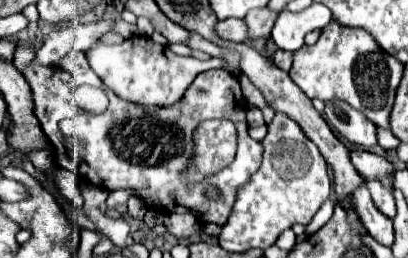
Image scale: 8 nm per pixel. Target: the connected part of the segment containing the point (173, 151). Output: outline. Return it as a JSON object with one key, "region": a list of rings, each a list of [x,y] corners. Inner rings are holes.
{"region":[[[81,53],[80,60],[74,66],[71,77],[76,86],[71,92],[71,101],[62,104],[63,114],[61,112],[58,123],[53,120],[53,116],[45,116],[43,104],[45,94],[55,94],[51,78],[55,76],[55,69],[32,61],[23,72],[33,90],[35,115],[49,143],[51,144],[49,136],[59,136],[59,132],[63,132],[69,140],[69,148],[73,150],[69,159],[58,159],[59,163],[64,165],[65,162],[74,161],[78,166],[78,177],[85,178],[84,181],[95,186],[103,186],[107,190],[137,188],[143,196],[151,196],[161,202],[163,210],[167,212],[191,212],[201,224],[225,224],[229,212],[233,210],[237,188],[241,188],[241,184],[245,184],[245,180],[249,180],[253,172],[257,172],[263,156],[261,142],[253,140],[247,134],[245,104],[237,78],[225,70],[207,70],[197,74],[185,96],[179,100],[179,104],[173,104],[173,108],[141,108],[129,100],[117,98],[113,90],[103,86],[84,53]],[[213,118],[227,118],[233,120],[233,124],[237,126],[237,156],[233,164],[229,164],[229,168],[223,168],[221,172],[217,172],[217,176],[209,176],[209,184],[201,182],[193,184],[193,188],[185,188],[185,184],[181,184],[181,168],[189,164],[189,152],[193,152],[193,128],[197,128],[197,124],[201,124],[203,120]],[[209,186],[217,186],[221,190],[219,200],[207,200],[203,196],[203,190]]]}

